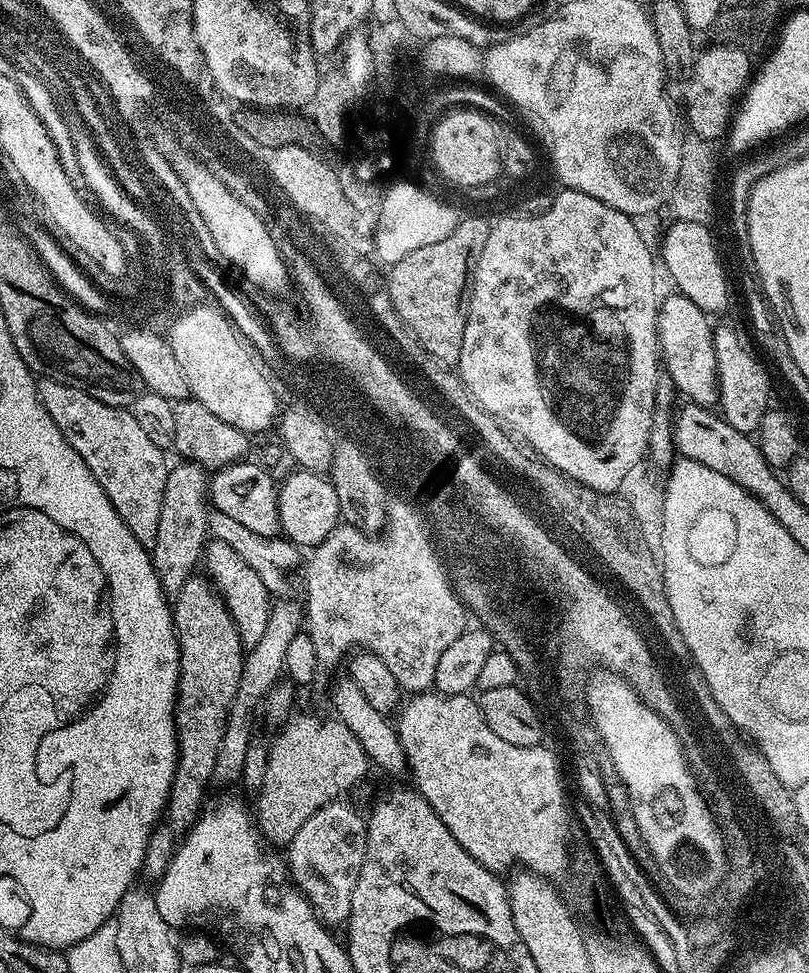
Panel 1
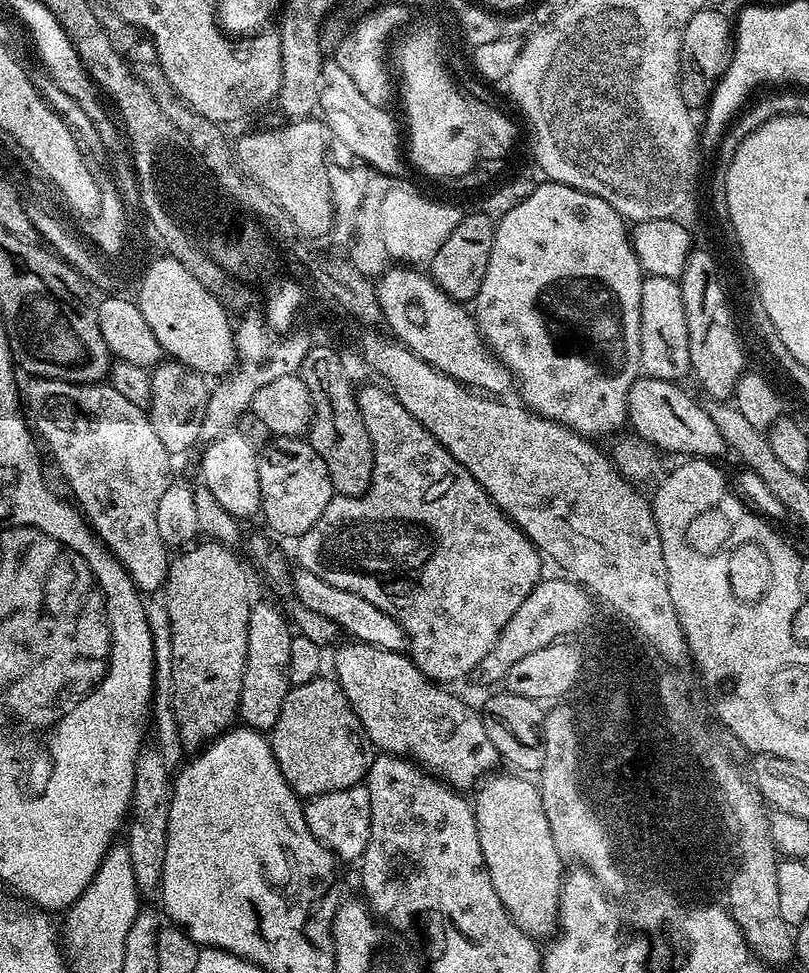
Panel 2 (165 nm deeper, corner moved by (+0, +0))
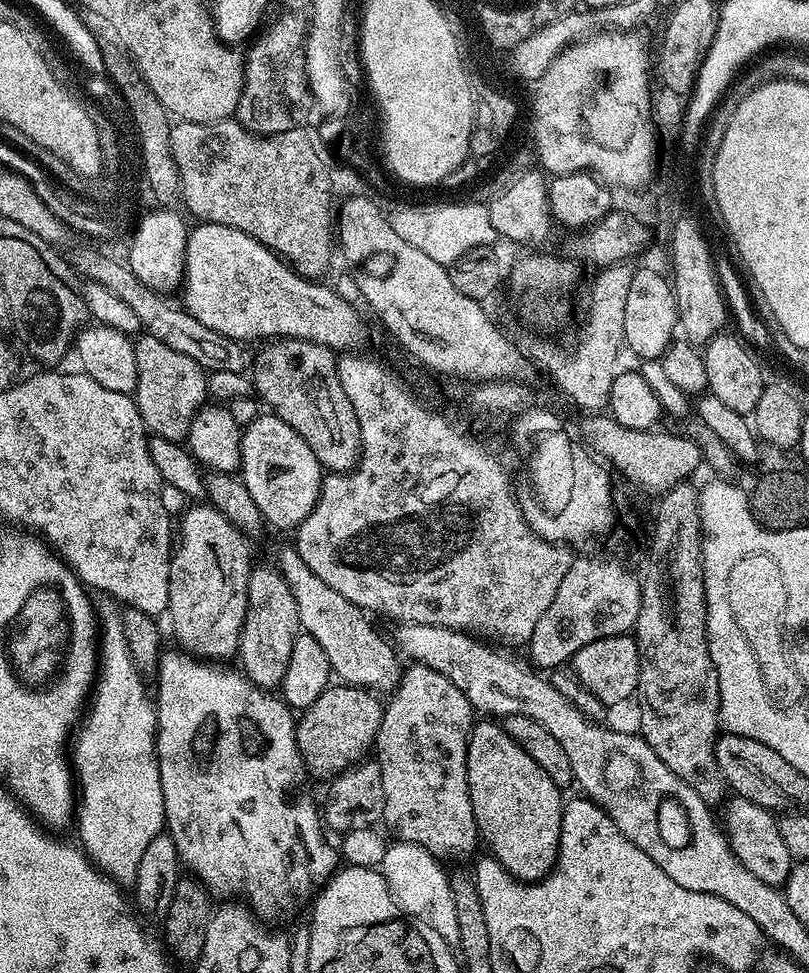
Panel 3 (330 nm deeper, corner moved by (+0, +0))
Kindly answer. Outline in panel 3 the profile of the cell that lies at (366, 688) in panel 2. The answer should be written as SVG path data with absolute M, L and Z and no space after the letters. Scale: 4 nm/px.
M294 546L282 549L274 564L297 602L301 629L312 636L314 642L322 646L322 650L326 650L326 658L330 658L333 673L345 685L375 690L380 694L391 693L400 683L401 657L389 641L388 645L376 633L371 622L367 620L369 617L365 609L350 602L350 598L342 598L338 590L330 590L330 586L326 586L326 582L322 582L322 578L318 578L318 574L314 574L314 570L306 566L306 562L302 562Z

